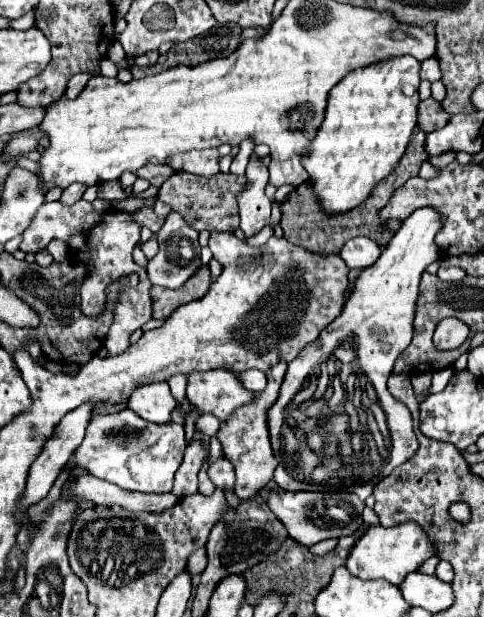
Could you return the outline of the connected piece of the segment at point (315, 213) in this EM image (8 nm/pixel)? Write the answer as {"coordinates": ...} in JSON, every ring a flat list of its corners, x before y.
{"coordinates":[[420,130,414,135,414,139,408,143,404,159,400,159,400,167,396,167,396,171,392,175,388,175,388,179,384,179,384,183,380,183,380,187,376,187,376,195,372,195,372,199,368,199,368,203,356,207,356,211,348,213,348,215,336,215,336,219,326,219,328,215,320,215,320,207,316,207,316,201,312,199,312,189,308,187,308,183,298,185,282,203,282,221,280,227,284,229,284,239,288,239,292,245,304,247,310,253,318,253,318,255,330,255,330,253,340,253,340,249,344,247,344,243,348,239,354,237,370,237,372,241,386,245,392,239,392,231,388,231,386,221,380,219,380,209,386,207,388,199,394,195,394,191,398,187,402,187,408,179,416,177,422,163,432,163,436,169,444,169,448,163,452,163,456,159,454,151,448,151,440,157,430,157,424,151,426,134]]}

